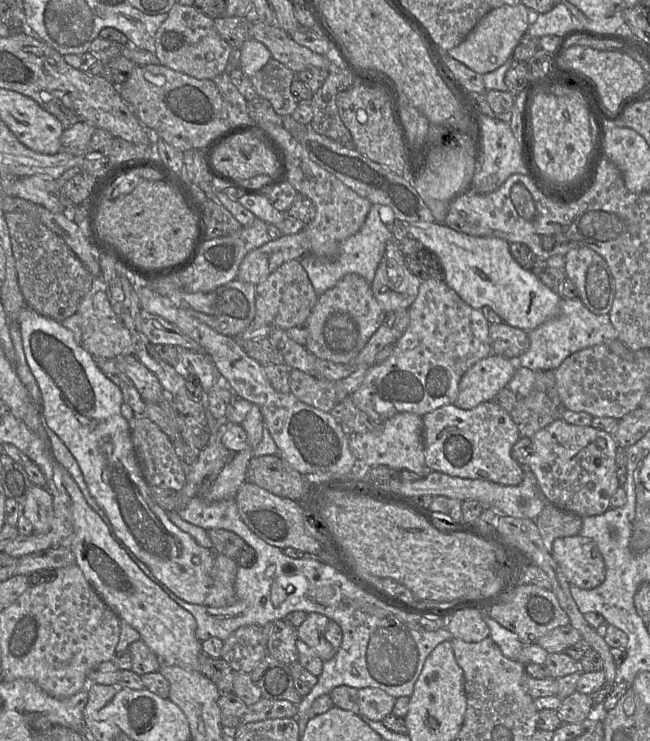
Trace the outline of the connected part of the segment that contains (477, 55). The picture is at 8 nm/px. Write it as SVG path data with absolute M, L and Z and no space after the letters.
M522 3L515 6L503 5L490 10L459 45L447 51L448 55L478 74L495 71L512 57L520 38L527 33L530 26L528 13L529 8Z

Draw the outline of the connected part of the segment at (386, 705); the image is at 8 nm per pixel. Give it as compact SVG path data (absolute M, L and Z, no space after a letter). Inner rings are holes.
M361 688L358 690L358 715L383 723L383 719L393 713L396 699L379 688Z

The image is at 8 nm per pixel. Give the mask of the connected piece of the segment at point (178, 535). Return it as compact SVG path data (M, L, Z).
M26 306L17 323L27 364L40 389L45 424L76 459L90 494L106 514L115 535L180 599L212 607L234 604L237 601L234 589L237 562L200 546L192 536L173 524L168 512L156 503L138 462L128 421L121 415L123 396L120 388L101 372L95 358L75 341L73 332L60 322Z

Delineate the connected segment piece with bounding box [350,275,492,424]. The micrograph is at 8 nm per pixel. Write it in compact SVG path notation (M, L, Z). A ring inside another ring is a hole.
M441 276L422 280L418 295L408 308L410 323L403 336L395 343L389 358L368 369L359 388L350 395L354 405L376 424L383 424L398 413L413 413L423 417L444 405L454 404L462 376L476 362L489 356L492 347L489 338L490 323L479 309L465 303Z

